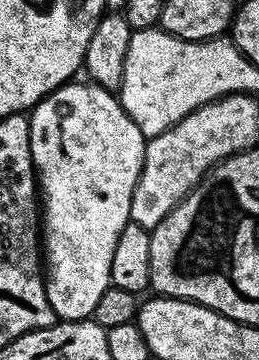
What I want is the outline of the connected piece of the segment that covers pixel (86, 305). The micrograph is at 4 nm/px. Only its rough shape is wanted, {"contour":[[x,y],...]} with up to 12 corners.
{"contour":[[70,82],[31,110],[54,317],[110,288],[147,138]]}

